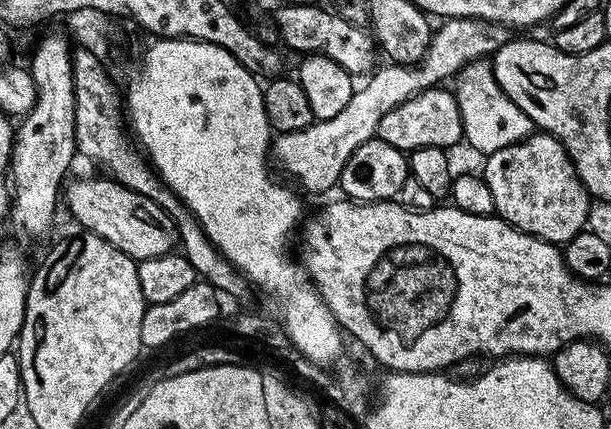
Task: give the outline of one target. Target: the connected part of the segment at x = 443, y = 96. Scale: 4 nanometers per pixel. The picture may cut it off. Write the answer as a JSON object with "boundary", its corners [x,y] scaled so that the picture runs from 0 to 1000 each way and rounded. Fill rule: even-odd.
{"boundary":[[[722,200],[689,212],[668,235],[651,240],[642,263],[628,263],[619,294],[617,322],[660,357],[669,357],[696,343],[736,347],[741,333],[756,333],[756,275],[750,252],[750,226],[741,210],[723,212]]]}

